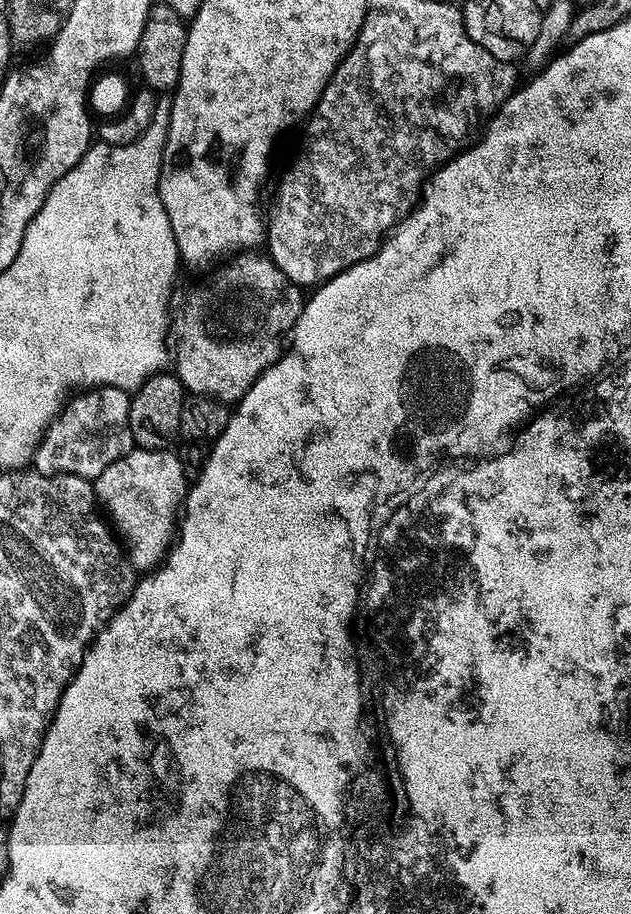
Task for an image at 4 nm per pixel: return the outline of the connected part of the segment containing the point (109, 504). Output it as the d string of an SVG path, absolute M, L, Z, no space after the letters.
M133 447L131 452L126 453L122 458L118 458L118 462L106 466L106 470L102 470L102 474L97 476L94 481L96 499L102 505L103 511L110 517L110 520L110 515L112 515L113 521L111 520L111 523L126 549L126 555L131 560L133 569L155 569L164 558L173 539L178 511L181 509L184 497L190 487L189 477L188 480L184 477L184 464L174 453L175 451L162 448L146 450L145 448Z

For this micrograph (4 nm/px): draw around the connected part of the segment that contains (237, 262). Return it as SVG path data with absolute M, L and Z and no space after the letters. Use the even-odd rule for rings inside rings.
M240 250L225 262L221 268L216 268L201 284L192 284L189 288L184 288L180 293L173 295L170 300L170 336L174 341L174 364L176 360L175 375L179 376L180 381L184 383L185 389L189 393L197 396L210 396L213 400L221 402L238 402L248 393L250 386L254 386L254 382L271 364L276 363L282 355L282 344L280 348L280 339L287 337L291 333L292 327L298 322L300 311L304 309L305 293L300 285L292 284L290 278L286 278L286 274L282 274L282 270L278 270L278 266L267 255L261 254L256 250Z

